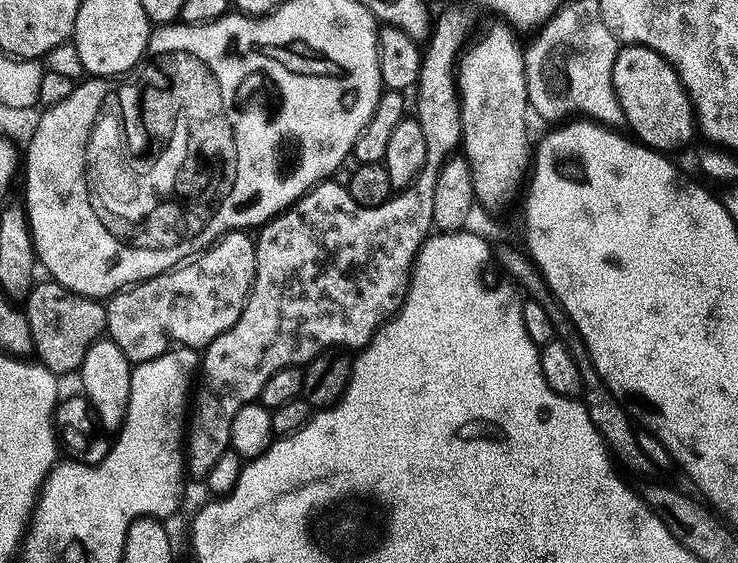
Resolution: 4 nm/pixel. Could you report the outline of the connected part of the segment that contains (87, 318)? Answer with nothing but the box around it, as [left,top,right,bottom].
[26,282,108,378]

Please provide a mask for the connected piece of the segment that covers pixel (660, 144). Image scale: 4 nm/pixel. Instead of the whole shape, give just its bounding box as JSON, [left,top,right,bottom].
[613,45,698,152]

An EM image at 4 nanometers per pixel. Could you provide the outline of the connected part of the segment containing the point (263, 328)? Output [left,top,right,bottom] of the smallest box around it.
[186,182,430,478]

